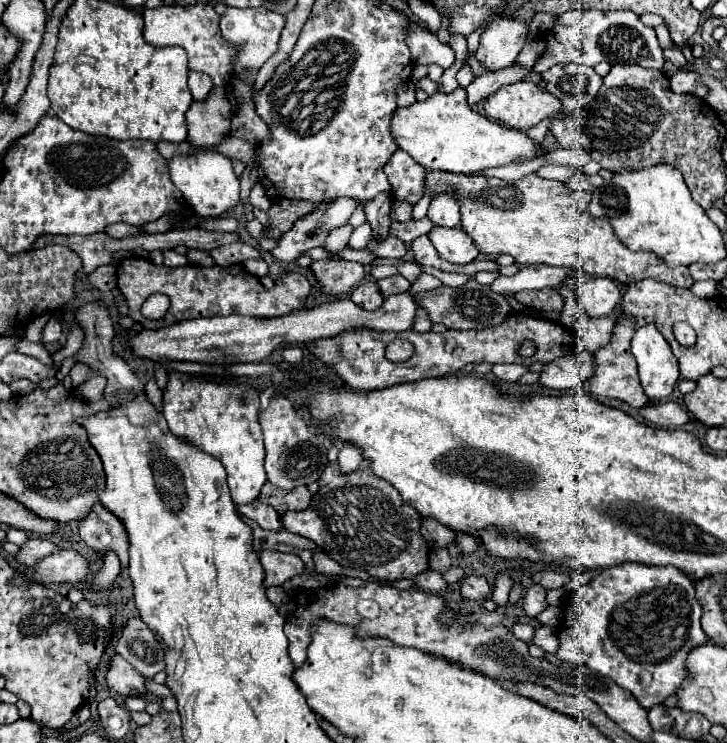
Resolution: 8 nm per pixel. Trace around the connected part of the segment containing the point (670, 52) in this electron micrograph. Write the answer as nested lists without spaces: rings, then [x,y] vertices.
[[[674,46],[664,48],[664,58],[666,58],[666,60],[670,60],[678,70],[686,66],[686,58],[684,58],[684,54],[682,54],[678,48],[674,48]]]

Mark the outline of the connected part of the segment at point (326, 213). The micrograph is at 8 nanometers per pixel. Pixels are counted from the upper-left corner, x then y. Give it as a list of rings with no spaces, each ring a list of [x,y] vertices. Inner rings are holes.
[[[346,196],[334,198],[328,208],[320,208],[300,218],[292,226],[292,230],[280,238],[280,242],[276,244],[276,248],[270,250],[270,254],[280,262],[294,262],[298,256],[306,254],[308,250],[322,246],[328,236],[328,230],[346,224],[356,206],[358,202]]]

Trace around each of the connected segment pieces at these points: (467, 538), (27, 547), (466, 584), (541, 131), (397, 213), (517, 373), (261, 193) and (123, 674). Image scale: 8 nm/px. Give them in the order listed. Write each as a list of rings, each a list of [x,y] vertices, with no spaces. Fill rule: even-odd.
[[[454,532],[456,534],[456,540],[460,544],[460,552],[464,554],[472,554],[476,550],[476,538],[470,536],[470,534],[462,534],[462,532]]]
[[[28,540],[20,546],[20,552],[14,558],[24,566],[36,566],[46,554],[52,554],[54,550],[56,546],[48,540]]]
[[[466,576],[460,582],[460,594],[466,600],[484,600],[490,596],[490,586],[484,576]]]
[[[550,118],[550,120],[544,120],[544,122],[540,122],[538,126],[534,126],[534,128],[530,128],[526,134],[530,136],[530,140],[536,144],[536,146],[540,146],[542,144],[542,140],[544,140],[544,136],[546,136],[546,132],[548,132],[548,126],[550,126],[550,122],[552,122],[554,118]]]
[[[394,200],[394,204],[392,204],[392,220],[396,220],[396,222],[410,222],[412,220],[410,204]]]
[[[496,364],[492,368],[492,374],[496,376],[496,382],[516,382],[524,372],[528,372],[526,366],[516,366],[516,364]]]
[[[257,182],[251,189],[249,201],[254,207],[258,207],[266,212],[272,205],[272,201],[266,196],[266,189],[260,182]]]
[[[114,654],[106,672],[106,684],[110,690],[124,696],[144,696],[144,676],[138,674],[120,654]]]

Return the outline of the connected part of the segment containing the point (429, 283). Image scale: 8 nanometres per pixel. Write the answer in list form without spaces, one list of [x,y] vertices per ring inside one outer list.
[[[420,274],[418,280],[410,286],[410,290],[412,290],[412,294],[420,294],[420,292],[426,292],[426,290],[432,290],[438,286],[442,286],[442,282],[438,278],[434,278],[430,274]]]

